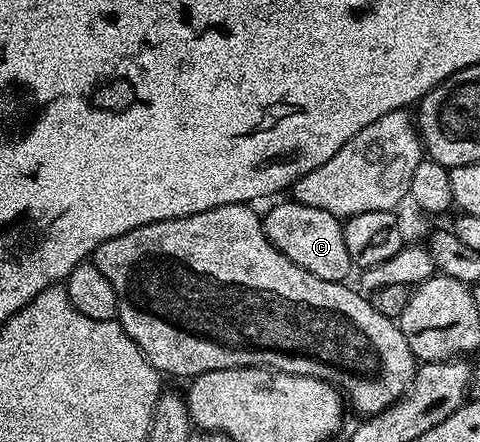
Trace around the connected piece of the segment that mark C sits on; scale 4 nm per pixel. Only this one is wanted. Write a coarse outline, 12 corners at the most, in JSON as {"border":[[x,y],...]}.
{"border":[[287,199],[264,213],[270,242],[296,267],[345,282],[336,215]]}

